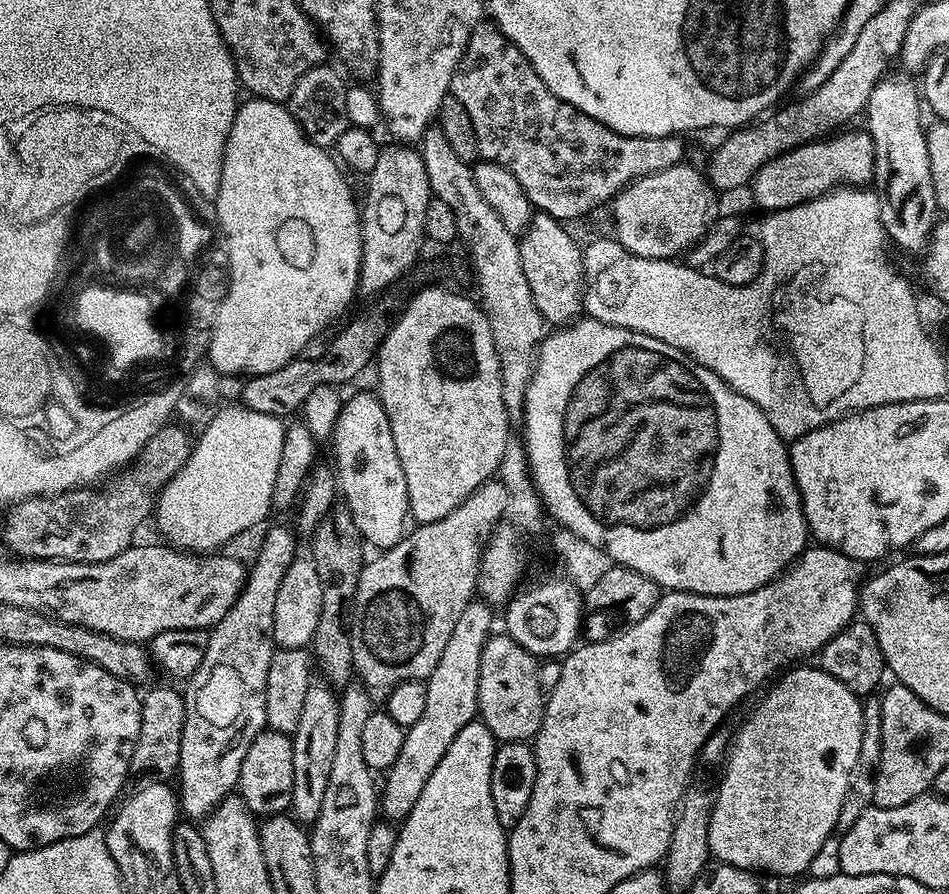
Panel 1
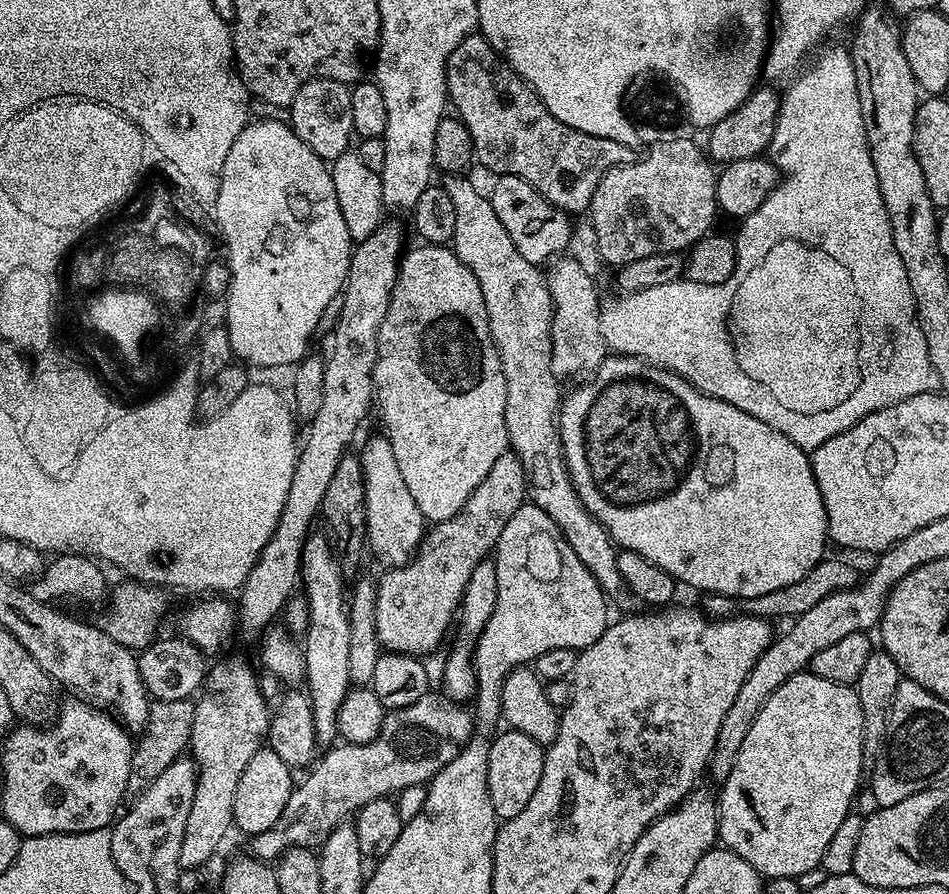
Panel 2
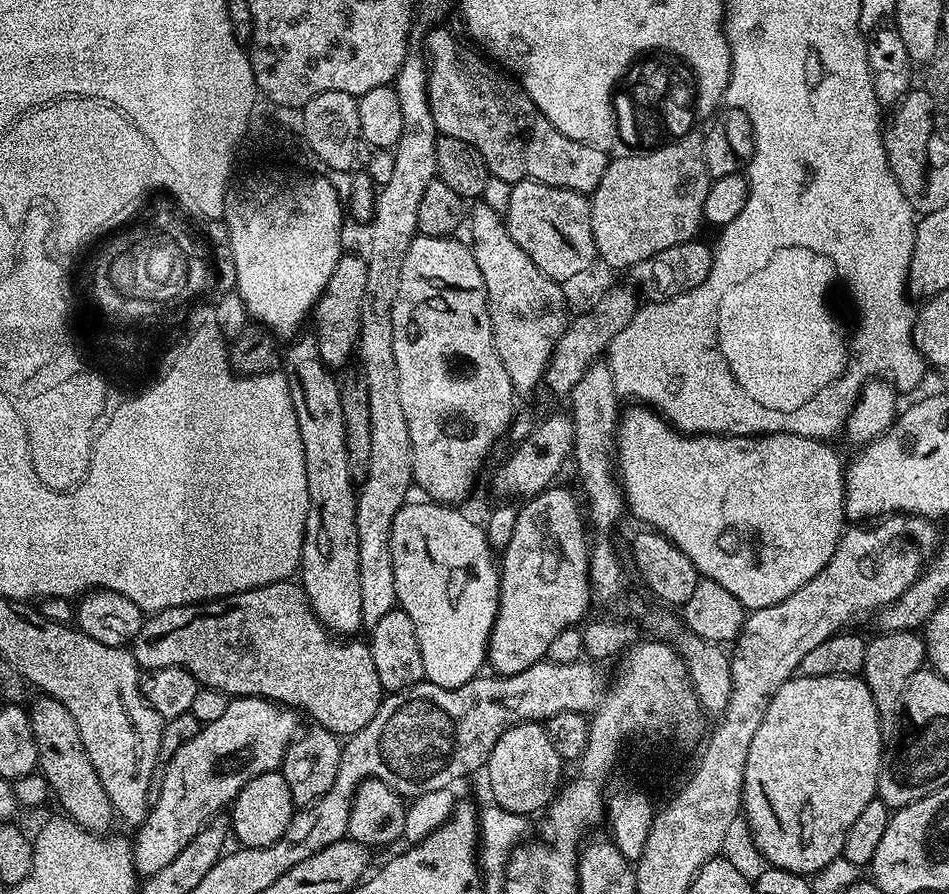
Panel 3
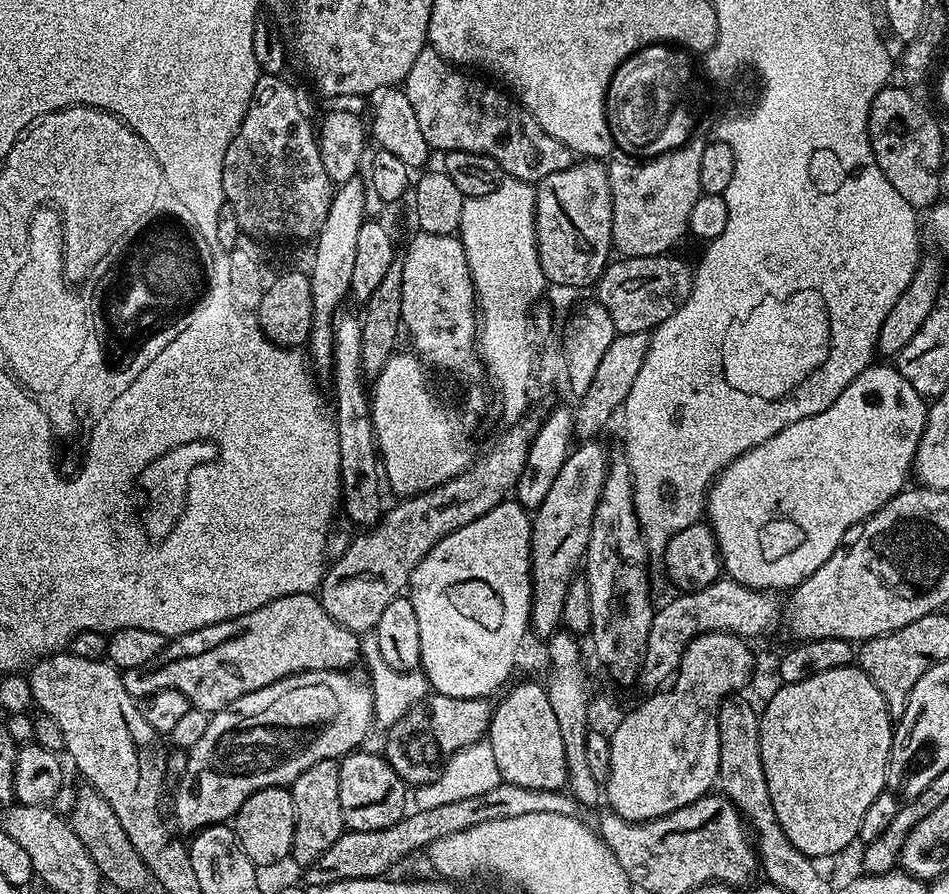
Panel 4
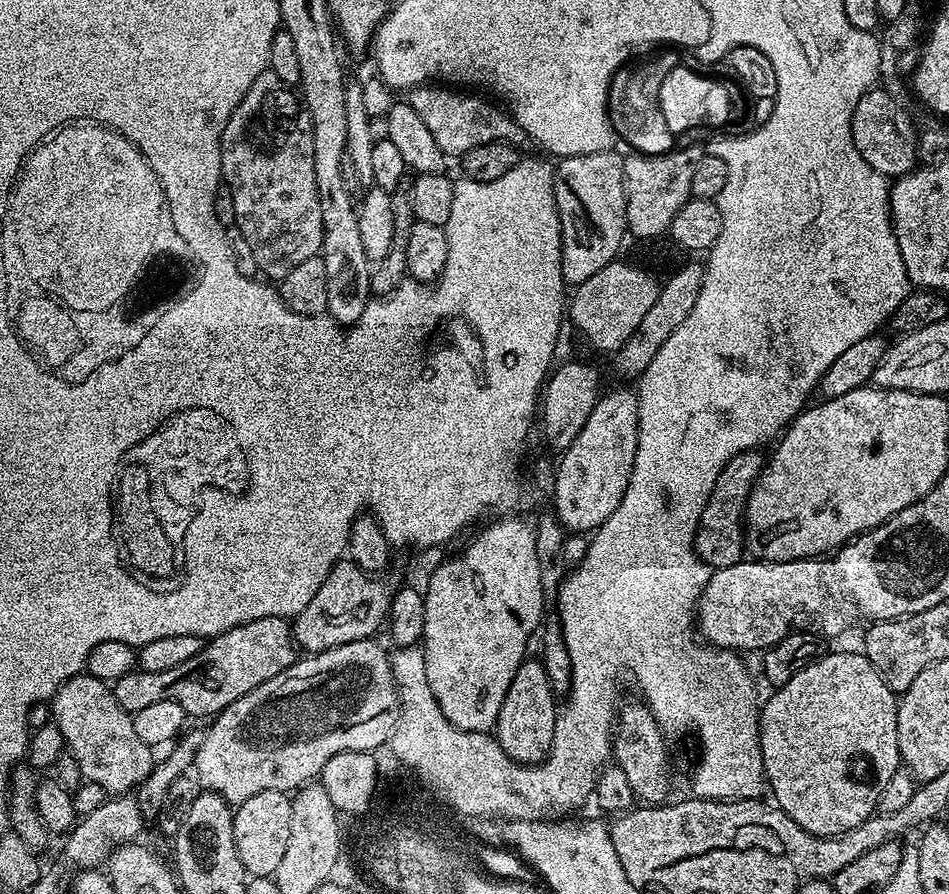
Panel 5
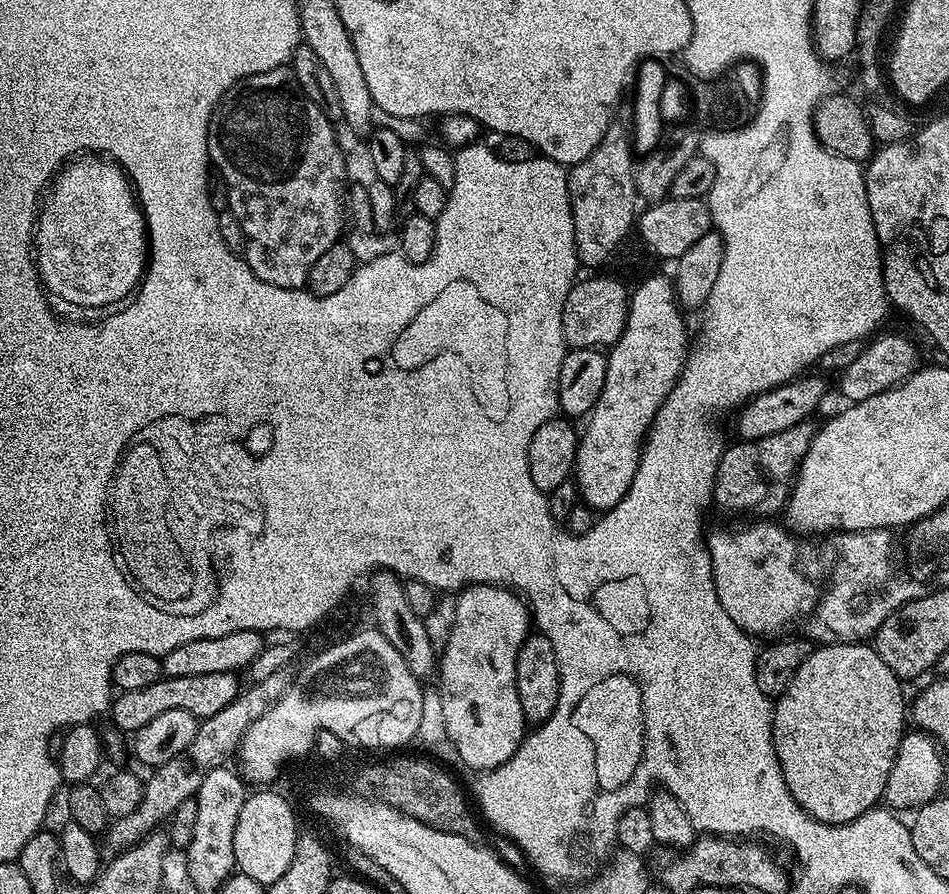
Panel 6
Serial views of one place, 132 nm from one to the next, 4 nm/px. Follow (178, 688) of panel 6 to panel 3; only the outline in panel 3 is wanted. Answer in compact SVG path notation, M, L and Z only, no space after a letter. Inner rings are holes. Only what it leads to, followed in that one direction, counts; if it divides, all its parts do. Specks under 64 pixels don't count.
M289 578L233 596L220 596L216 600L201 600L199 604L183 604L153 612L133 638L130 651L141 669L178 666L194 674L205 689L225 692L228 698L262 696L293 710L305 708L319 727L330 730L337 738L347 738L362 730L362 726L378 714L385 695L384 687L378 682L378 670L374 670L371 647L356 639L360 638L348 638L343 642L333 639L312 612L303 587Z

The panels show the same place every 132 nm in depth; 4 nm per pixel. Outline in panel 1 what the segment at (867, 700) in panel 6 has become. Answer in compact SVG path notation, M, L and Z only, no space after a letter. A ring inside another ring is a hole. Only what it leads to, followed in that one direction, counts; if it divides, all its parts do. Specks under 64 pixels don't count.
M796 666L788 670L793 670L793 672L785 671L771 685L773 688L765 694L764 701L749 714L748 721L735 733L726 757L726 763L722 768L724 777L720 780L720 789L717 787L714 792L712 817L710 818L708 851L719 863L733 864L749 870L759 870L761 873L771 874L777 878L800 875L803 877L807 873L810 861L814 859L814 854L818 854L819 848L822 847L822 842L826 842L826 838L830 838L836 832L838 810L842 810L842 798L846 798L846 790L852 781L852 771L858 762L858 746L862 746L861 697L856 696L846 686L842 686L842 682L838 682L838 678L830 678L830 674L826 674L818 666L800 667L804 666Z

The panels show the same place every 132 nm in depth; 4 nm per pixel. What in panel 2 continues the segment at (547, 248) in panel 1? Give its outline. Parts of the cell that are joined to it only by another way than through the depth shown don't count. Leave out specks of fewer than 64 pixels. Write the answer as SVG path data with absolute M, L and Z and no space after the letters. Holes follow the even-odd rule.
M568 258L557 259L551 265L553 268L546 272L553 307L552 365L557 377L583 377L595 373L610 352L600 321L602 299L596 293L596 284L592 281L591 274L578 261L564 259Z

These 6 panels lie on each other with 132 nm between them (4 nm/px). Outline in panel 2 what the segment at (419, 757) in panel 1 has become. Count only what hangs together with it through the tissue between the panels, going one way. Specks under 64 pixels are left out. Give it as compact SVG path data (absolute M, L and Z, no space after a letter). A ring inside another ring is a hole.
M489 558L478 562L478 566L474 566L474 574L470 574L470 582L466 582L464 596L460 599L458 627L455 629L455 632L457 631L456 645L449 650L448 657L444 660L444 688L442 688L442 692L450 700L468 702L475 697L478 691L478 685L476 685L478 673L474 663L474 649L490 614L494 614L494 606L497 602L498 570L495 559Z

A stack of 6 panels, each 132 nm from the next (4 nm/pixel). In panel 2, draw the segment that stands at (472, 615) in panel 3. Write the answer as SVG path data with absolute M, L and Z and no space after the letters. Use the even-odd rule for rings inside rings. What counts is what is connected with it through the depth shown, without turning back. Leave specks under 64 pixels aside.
M372 436L358 452L365 478L366 544L388 568L400 568L416 555L420 541L426 535L426 521L418 510L418 502L406 490L398 462L394 462L394 450L383 436Z

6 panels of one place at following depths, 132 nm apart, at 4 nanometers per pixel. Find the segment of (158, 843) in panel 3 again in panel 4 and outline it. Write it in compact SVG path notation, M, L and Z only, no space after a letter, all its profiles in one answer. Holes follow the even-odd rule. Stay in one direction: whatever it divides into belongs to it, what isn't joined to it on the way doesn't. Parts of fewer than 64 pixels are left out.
M348 670L298 672L232 700L221 712L215 713L188 752L188 765L180 776L176 801L172 804L177 826L187 834L195 834L209 824L231 821L250 794L263 788L290 786L298 774L314 766L314 762L343 758L359 749L368 731L374 728L372 686L365 681L363 684L352 674Z

